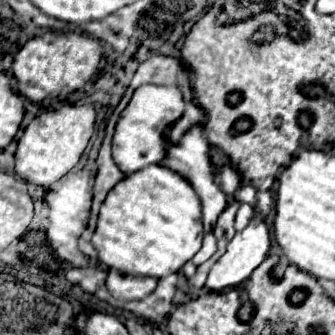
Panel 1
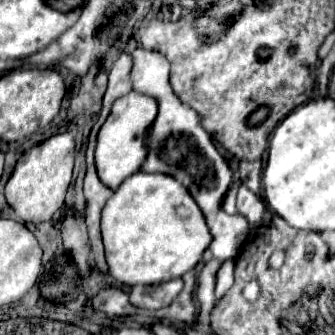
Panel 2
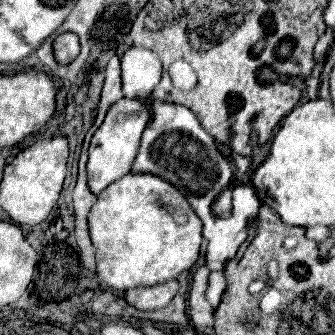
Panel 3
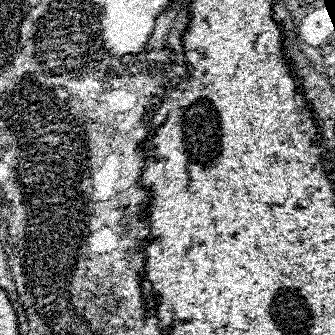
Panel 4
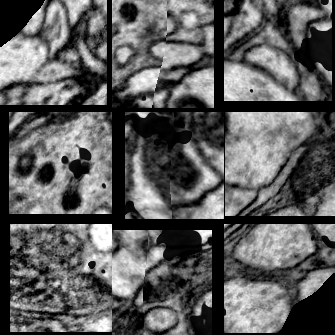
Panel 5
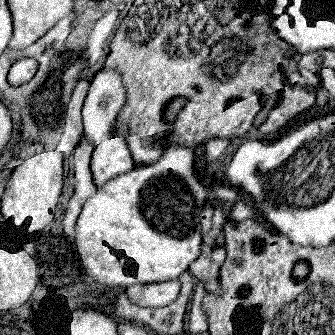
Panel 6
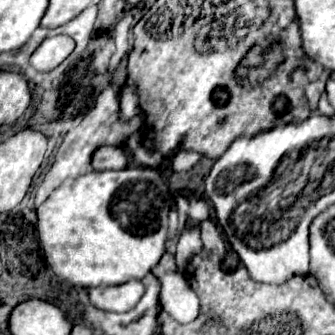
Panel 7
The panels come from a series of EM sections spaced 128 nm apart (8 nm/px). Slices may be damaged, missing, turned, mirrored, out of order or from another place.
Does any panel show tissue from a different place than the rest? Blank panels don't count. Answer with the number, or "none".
4

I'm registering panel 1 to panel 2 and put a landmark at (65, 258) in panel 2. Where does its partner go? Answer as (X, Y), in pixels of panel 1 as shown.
(45, 227)

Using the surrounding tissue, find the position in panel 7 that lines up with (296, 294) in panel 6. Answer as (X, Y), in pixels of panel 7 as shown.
(269, 317)

